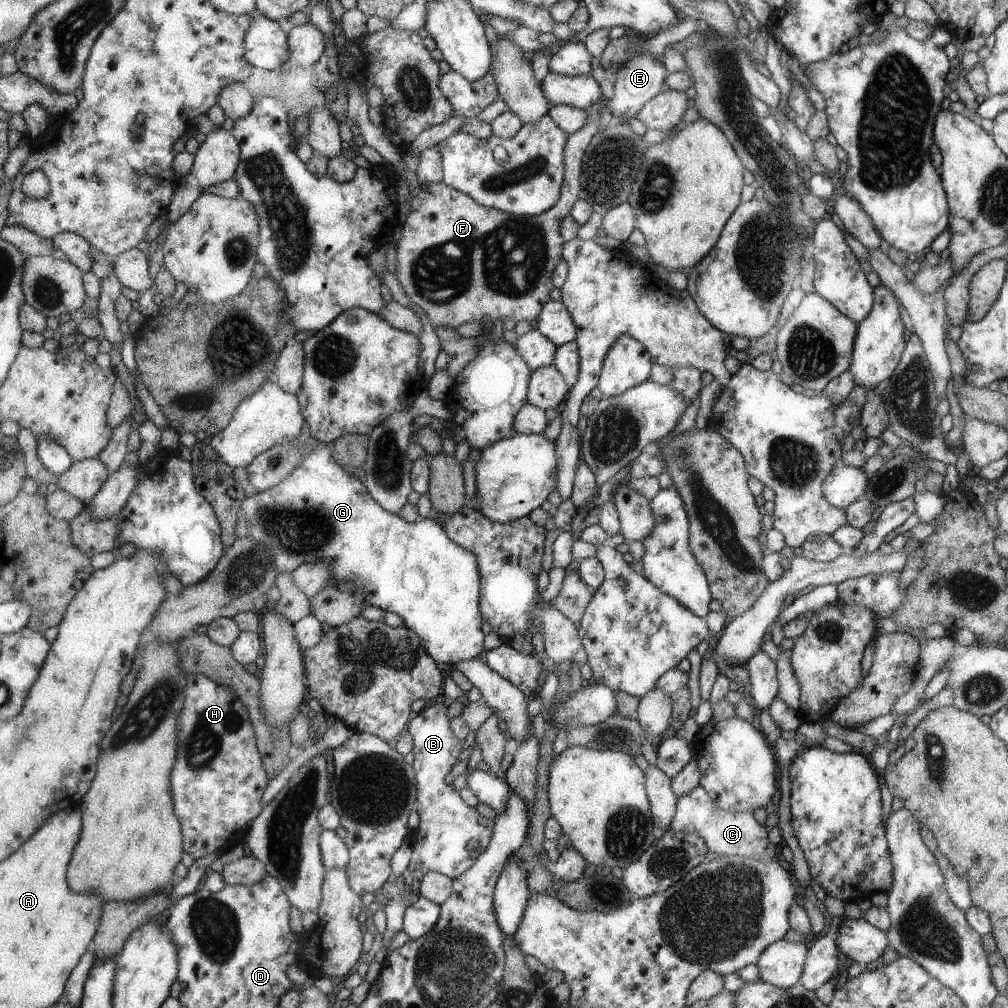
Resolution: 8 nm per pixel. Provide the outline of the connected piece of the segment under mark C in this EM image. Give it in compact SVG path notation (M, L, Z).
M697 785L690 793L677 797L674 816L667 829L683 833L695 833L706 843L707 850L718 856L739 855L743 858L775 858L773 848L767 848L767 834L755 822L751 813L732 813L717 808L709 795Z

